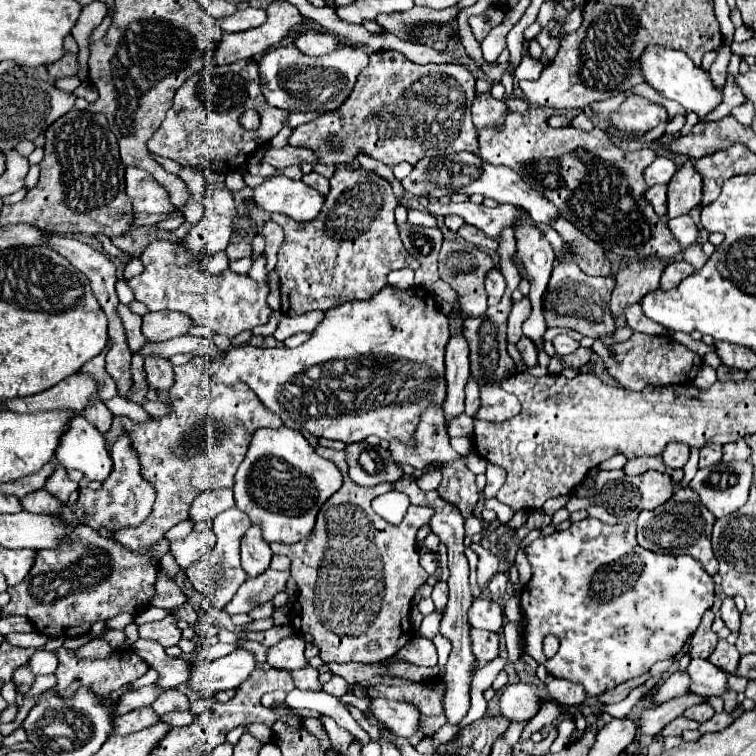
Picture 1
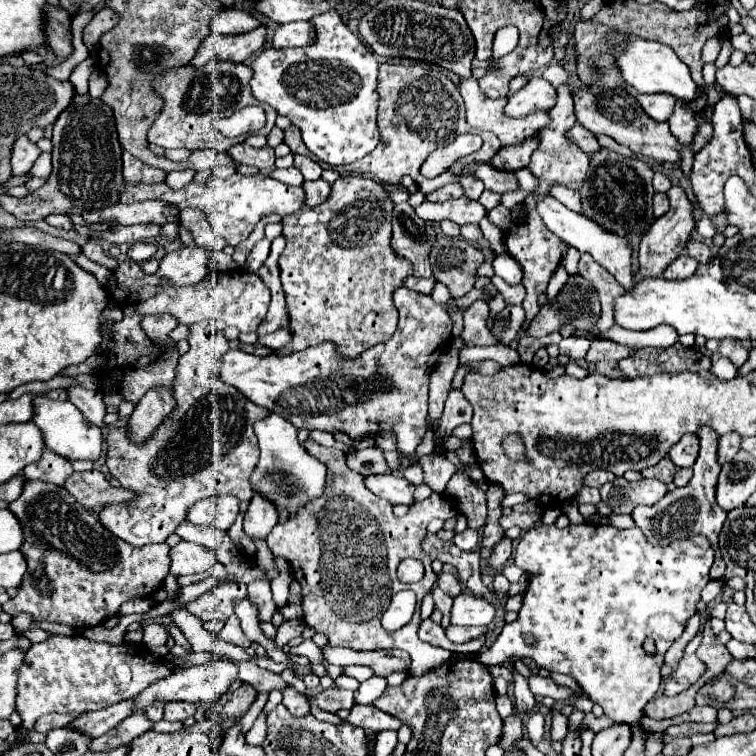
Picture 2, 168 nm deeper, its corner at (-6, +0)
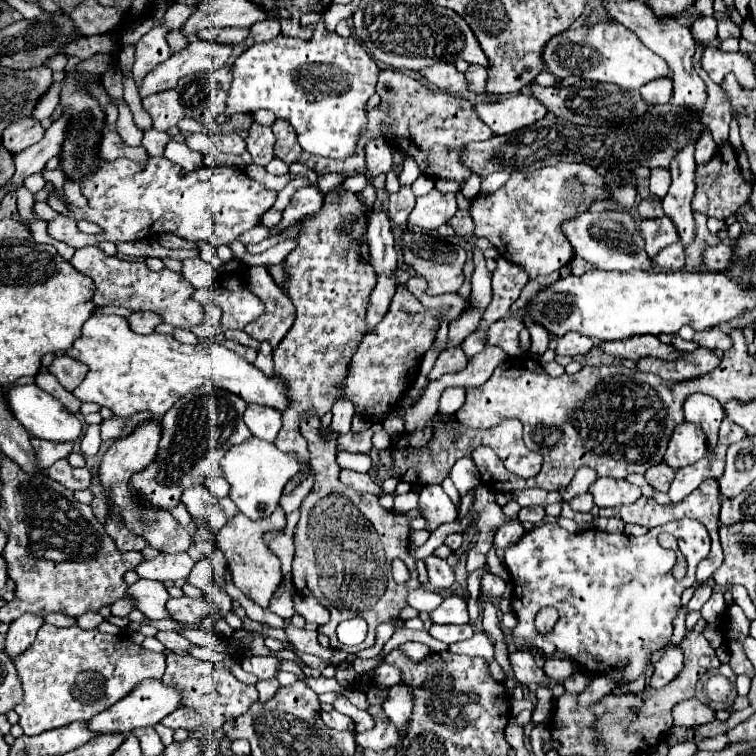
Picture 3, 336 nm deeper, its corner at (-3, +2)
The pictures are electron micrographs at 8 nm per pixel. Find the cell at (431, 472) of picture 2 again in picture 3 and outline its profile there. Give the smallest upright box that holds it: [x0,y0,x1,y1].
[419,484,457,530]

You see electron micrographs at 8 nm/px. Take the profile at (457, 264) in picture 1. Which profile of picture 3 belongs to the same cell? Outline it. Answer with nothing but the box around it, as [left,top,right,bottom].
[401,232,465,296]

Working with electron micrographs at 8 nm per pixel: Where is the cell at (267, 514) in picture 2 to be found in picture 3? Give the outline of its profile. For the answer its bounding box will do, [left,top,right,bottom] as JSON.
[221,438,297,520]

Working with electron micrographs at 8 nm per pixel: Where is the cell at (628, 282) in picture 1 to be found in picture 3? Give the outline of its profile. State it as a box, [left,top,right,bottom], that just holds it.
[639,216,679,258]

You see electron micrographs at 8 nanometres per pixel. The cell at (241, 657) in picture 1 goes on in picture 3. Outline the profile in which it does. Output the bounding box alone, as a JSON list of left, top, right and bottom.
[91,678,183,734]

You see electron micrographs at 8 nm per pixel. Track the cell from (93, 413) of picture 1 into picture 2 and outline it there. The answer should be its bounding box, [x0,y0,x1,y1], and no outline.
[68,386,106,426]

